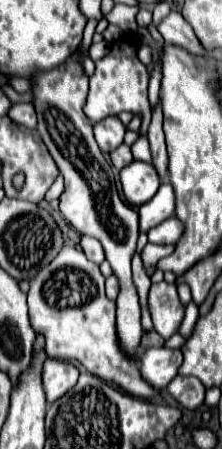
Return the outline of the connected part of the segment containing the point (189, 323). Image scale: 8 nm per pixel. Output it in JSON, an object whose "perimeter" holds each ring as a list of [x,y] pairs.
{"perimeter":[[[190,302],[190,304],[186,306],[186,316],[184,316],[182,328],[180,328],[178,332],[188,338],[190,332],[192,332],[192,328],[194,328],[194,324],[196,324],[196,320],[198,320],[198,304],[196,304],[196,302]]]}

